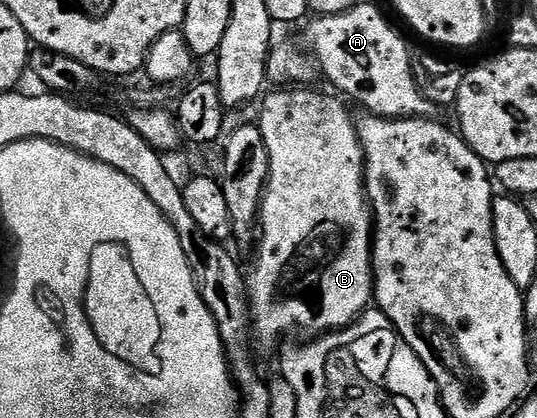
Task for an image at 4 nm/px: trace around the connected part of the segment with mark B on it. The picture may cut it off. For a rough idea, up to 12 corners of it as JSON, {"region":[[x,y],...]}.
{"region":[[275,88],[246,275],[256,339],[373,302],[356,119]]}

